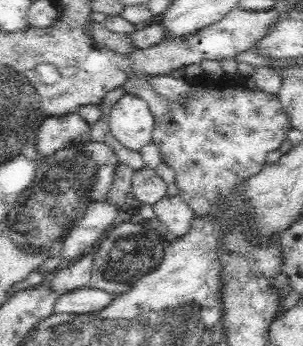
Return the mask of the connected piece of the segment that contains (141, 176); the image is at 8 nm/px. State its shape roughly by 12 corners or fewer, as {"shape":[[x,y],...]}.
{"shape":[[150,167],[133,174],[131,192],[140,204],[155,204],[167,192]]}

